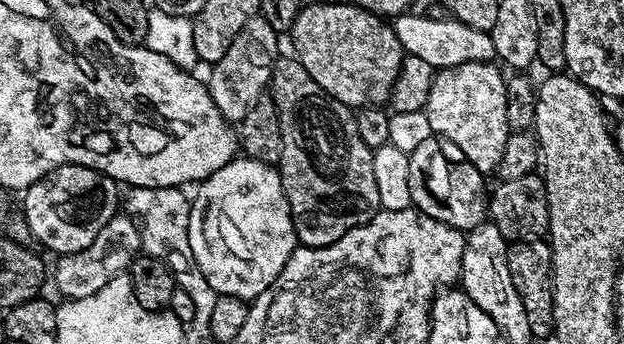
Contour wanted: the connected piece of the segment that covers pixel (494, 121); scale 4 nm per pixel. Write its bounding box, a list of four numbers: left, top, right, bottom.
[425,60,509,174]

